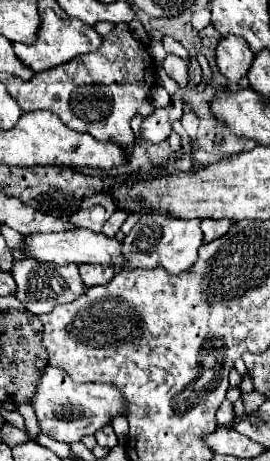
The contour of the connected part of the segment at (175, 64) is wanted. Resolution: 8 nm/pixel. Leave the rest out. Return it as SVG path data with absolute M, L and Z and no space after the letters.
M167 55L165 61L161 63L161 67L163 67L165 73L167 73L171 79L175 79L181 87L189 83L189 79L187 79L187 61L179 59L177 55Z

